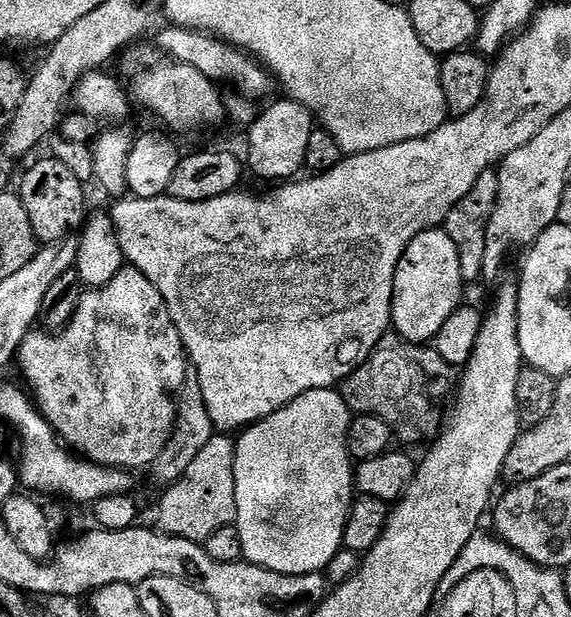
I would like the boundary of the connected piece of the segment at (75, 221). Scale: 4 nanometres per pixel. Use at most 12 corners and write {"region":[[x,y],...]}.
{"region":[[40,158],[18,193],[37,243],[86,221],[84,186],[60,158]]}

